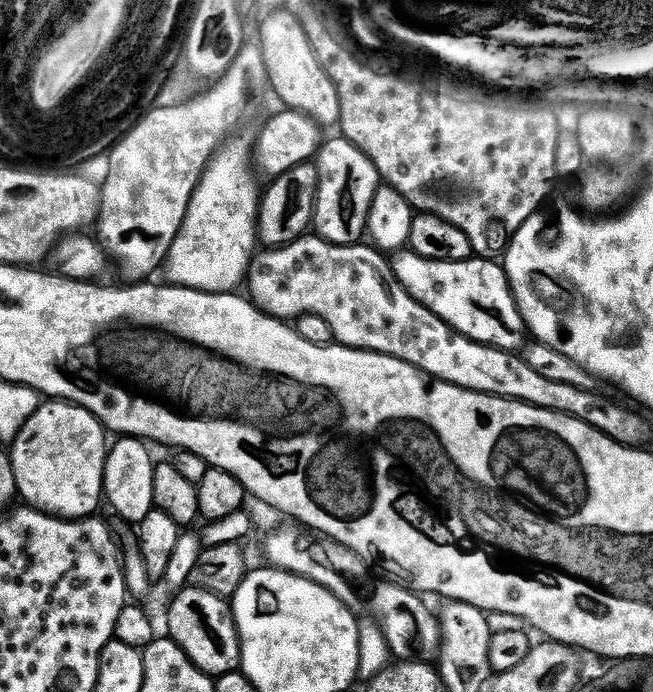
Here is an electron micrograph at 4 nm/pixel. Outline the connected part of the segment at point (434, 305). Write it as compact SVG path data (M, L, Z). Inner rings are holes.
M401 250L395 253L391 266L402 287L418 303L442 318L453 332L460 332L479 344L503 348L509 354L520 350L516 348L523 349L529 343L528 325L524 323L512 288L508 285L508 275L499 263L488 258L458 262L427 260L417 252Z

